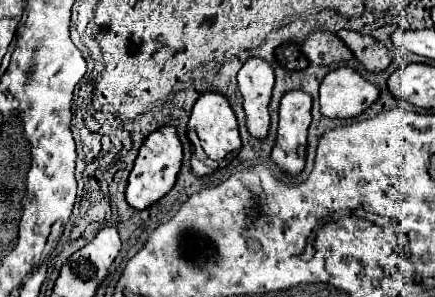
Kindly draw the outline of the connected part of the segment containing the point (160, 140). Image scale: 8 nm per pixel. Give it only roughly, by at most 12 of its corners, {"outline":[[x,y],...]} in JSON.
{"outline":[[173,126],[151,132],[125,192],[143,210],[177,180],[183,146]]}

